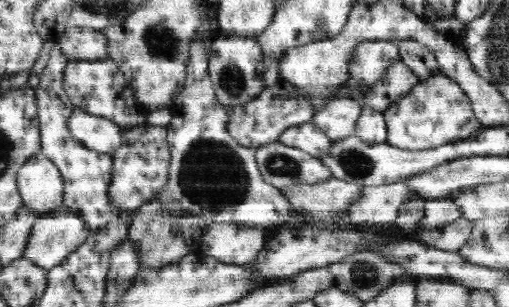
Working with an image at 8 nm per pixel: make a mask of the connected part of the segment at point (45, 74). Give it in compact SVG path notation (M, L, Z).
M48 41L44 43L39 57L31 69L40 80L35 89L40 151L55 163L65 180L63 207L81 217L92 231L99 231L112 222L128 219L132 212L121 211L115 207L114 203L111 203L109 185L111 185L111 177L113 177L113 156L87 149L71 138L66 123L75 107L64 90L64 69L67 64L68 59L63 55L58 42Z

